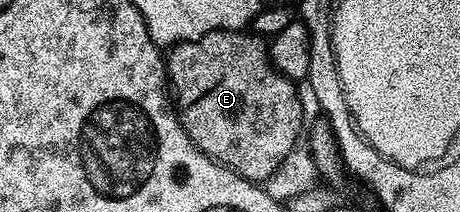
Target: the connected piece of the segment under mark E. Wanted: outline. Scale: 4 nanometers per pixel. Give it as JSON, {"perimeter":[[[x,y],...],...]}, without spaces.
{"perimeter":[[[240,30],[237,32],[210,32],[196,40],[181,40],[178,44],[170,45],[168,54],[165,56],[165,80],[169,85],[170,95],[173,97],[173,111],[179,117],[179,124],[185,130],[185,134],[196,148],[200,148],[205,156],[217,164],[222,164],[225,168],[231,168],[238,176],[244,176],[245,179],[252,182],[266,182],[271,175],[281,166],[282,160],[295,149],[300,143],[299,131],[305,128],[305,121],[302,116],[302,108],[298,102],[296,85],[286,77],[280,75],[268,56],[268,45],[259,41],[257,37],[250,36],[250,31]]]}

